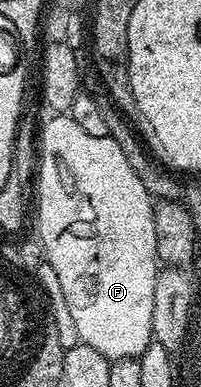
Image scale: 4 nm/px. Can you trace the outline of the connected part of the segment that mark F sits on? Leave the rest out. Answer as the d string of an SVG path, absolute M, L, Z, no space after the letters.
M51 116L43 126L43 135L39 138L39 238L45 261L57 272L57 280L61 284L61 292L65 292L65 304L69 304L69 312L73 316L73 324L77 324L77 336L82 345L97 348L107 359L139 358L153 341L153 288L161 269L159 241L155 227L155 208L152 194L141 184L137 172L129 166L126 154L121 152L111 137L89 136L70 116Z

